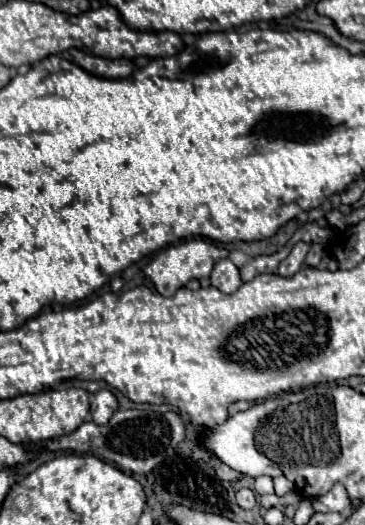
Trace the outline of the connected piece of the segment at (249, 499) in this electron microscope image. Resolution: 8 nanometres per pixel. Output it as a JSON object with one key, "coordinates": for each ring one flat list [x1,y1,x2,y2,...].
{"coordinates":[[243,487,243,489,239,489,237,491,237,503,239,503,239,507,243,507,243,509,253,509,255,507,255,493,251,491,251,489,247,489,247,487]]}

